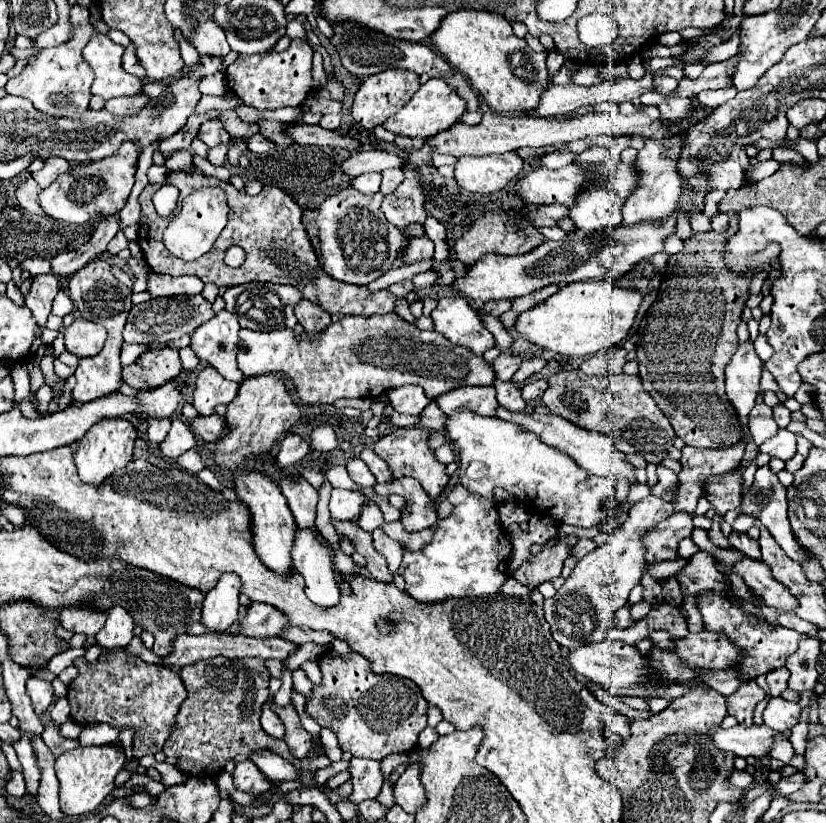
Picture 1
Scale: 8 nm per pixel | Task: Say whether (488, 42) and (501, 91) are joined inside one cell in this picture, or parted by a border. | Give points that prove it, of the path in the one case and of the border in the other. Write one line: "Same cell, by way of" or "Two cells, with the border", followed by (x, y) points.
Same cell, by way of (500, 74)

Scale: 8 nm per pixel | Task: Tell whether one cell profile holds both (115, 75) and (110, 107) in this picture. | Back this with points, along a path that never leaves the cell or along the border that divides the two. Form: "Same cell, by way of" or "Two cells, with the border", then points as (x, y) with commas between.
Two cells, with the border (106, 100), (112, 99), (113, 97), (132, 97), (143, 94)

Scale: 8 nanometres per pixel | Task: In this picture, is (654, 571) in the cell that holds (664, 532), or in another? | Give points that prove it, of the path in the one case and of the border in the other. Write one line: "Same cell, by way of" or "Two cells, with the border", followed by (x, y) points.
Two cells, with the border (647, 565), (657, 564), (661, 561), (676, 561), (682, 559)

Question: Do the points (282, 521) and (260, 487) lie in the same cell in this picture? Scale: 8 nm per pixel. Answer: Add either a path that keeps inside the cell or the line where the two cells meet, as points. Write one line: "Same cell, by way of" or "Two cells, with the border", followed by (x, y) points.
Same cell, by way of (269, 506)

